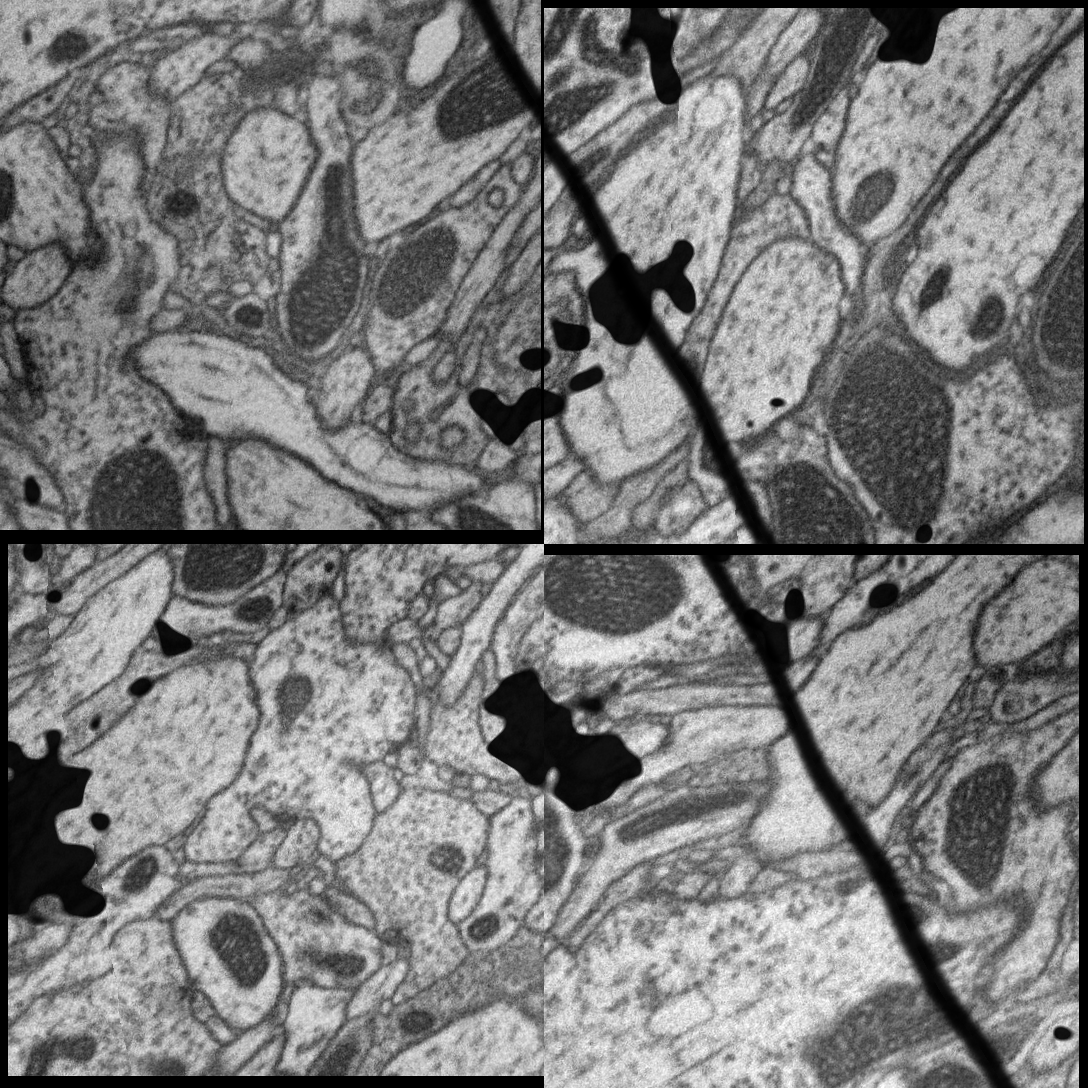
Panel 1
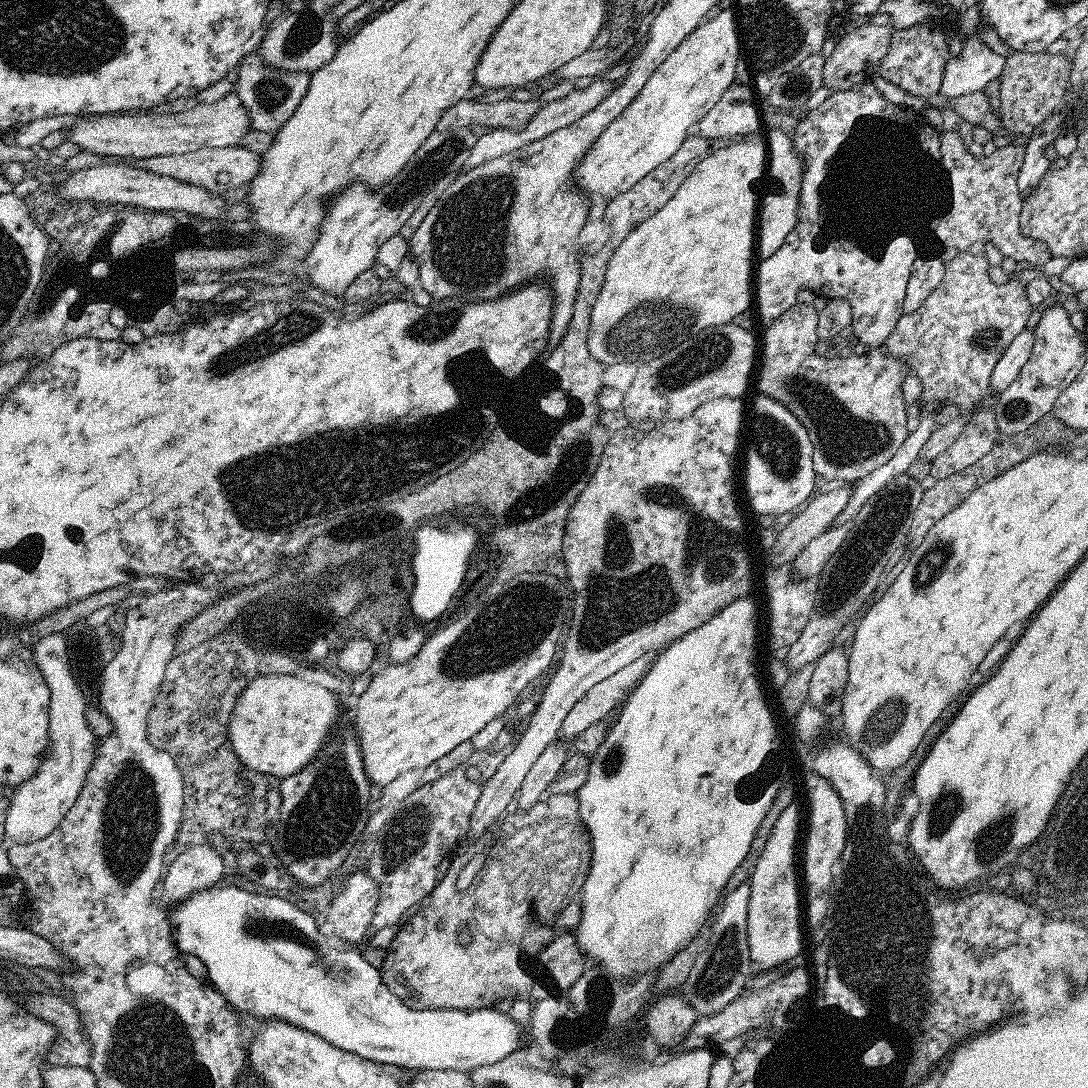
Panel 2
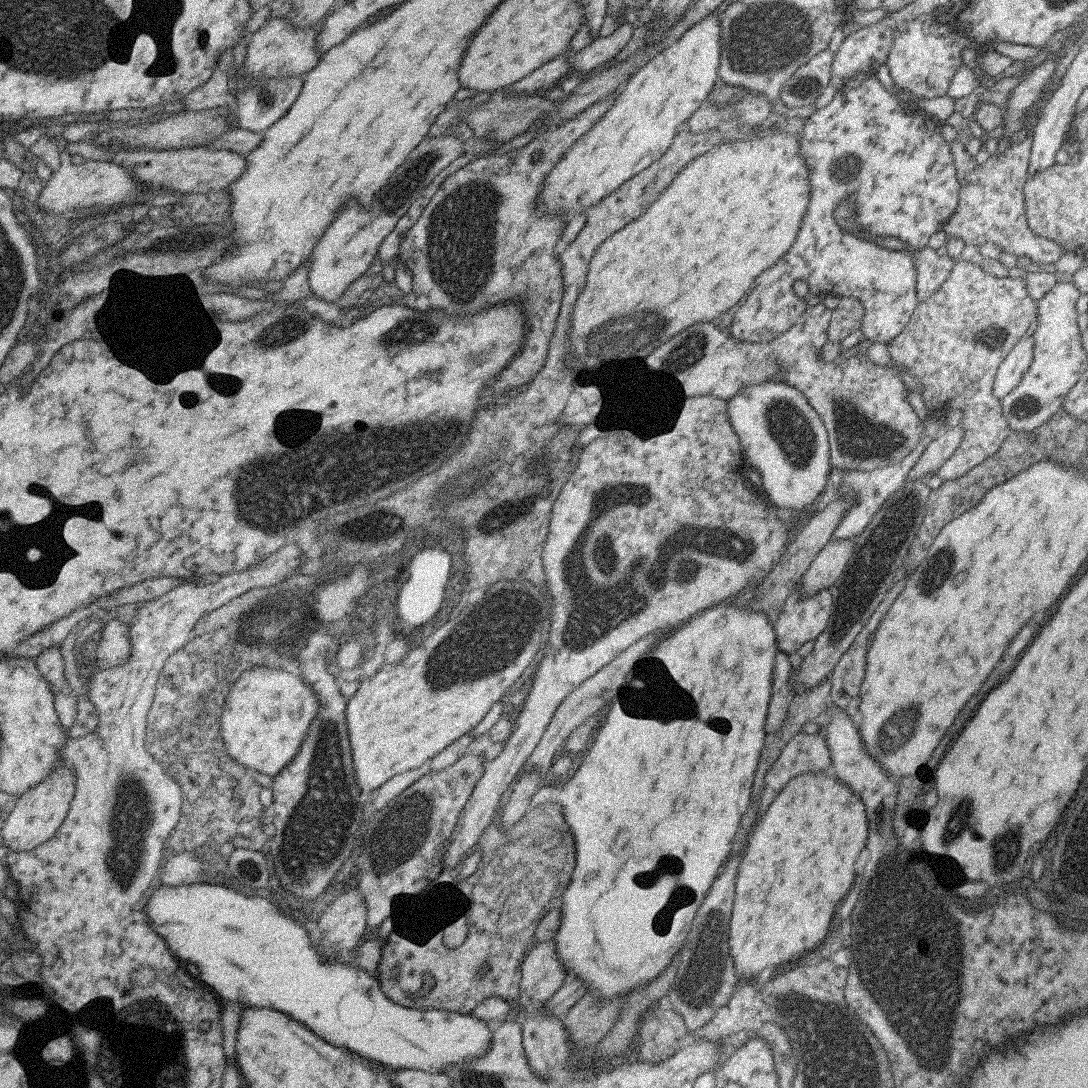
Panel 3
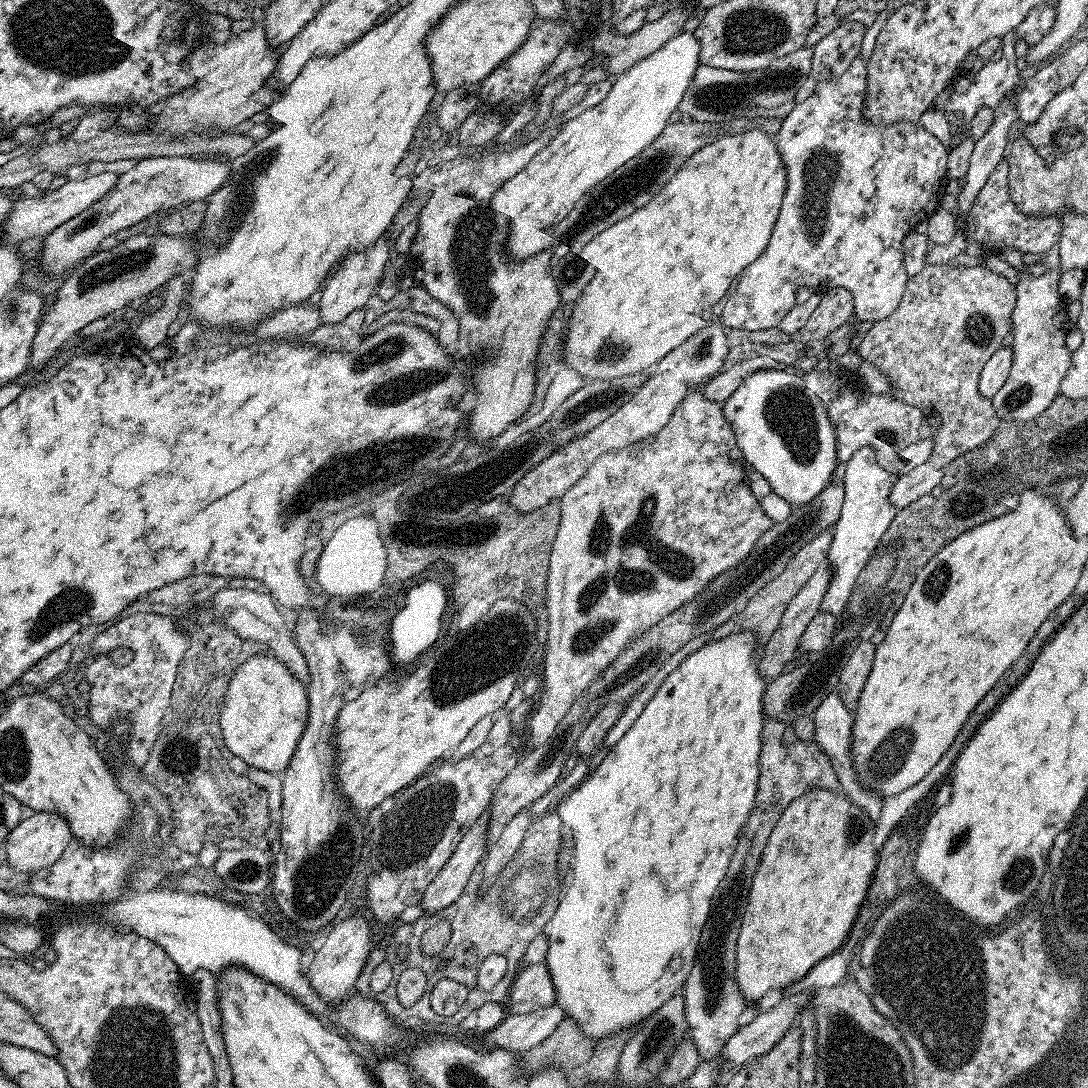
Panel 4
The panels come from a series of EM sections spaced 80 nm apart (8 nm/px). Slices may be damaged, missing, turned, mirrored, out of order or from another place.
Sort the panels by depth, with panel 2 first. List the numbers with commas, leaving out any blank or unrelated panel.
2, 3, 1, 4

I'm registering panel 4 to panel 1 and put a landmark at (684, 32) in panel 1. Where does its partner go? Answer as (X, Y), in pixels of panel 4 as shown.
(712, 580)

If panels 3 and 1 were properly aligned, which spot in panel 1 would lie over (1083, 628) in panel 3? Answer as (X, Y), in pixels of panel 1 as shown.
(1070, 83)

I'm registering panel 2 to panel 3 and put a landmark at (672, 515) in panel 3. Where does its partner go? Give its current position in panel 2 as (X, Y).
(697, 513)

